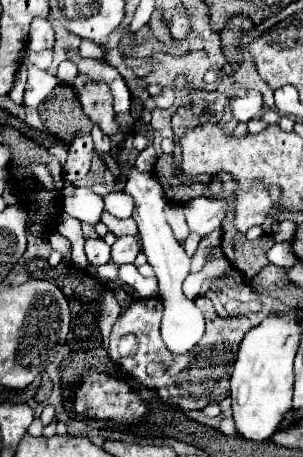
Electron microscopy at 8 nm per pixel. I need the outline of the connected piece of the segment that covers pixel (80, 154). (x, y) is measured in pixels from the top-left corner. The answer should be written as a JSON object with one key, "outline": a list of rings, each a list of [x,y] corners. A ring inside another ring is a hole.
{"outline":[[[82,135],[82,137],[76,137],[70,145],[70,151],[68,151],[68,161],[64,165],[64,181],[68,183],[74,183],[74,181],[80,181],[86,177],[86,173],[90,171],[90,165],[92,165],[92,155],[94,155],[94,145],[92,145],[92,137],[90,135]]]}

